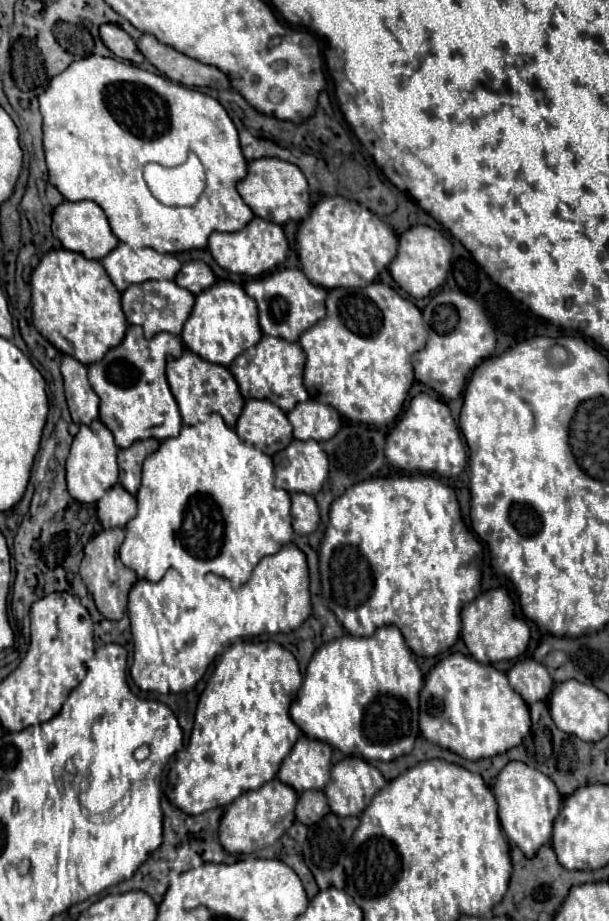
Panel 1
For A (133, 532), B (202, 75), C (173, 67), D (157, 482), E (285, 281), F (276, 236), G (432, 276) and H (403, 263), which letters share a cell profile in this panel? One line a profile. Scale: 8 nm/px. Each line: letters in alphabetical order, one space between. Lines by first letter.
A D
B C
E
F
G H

